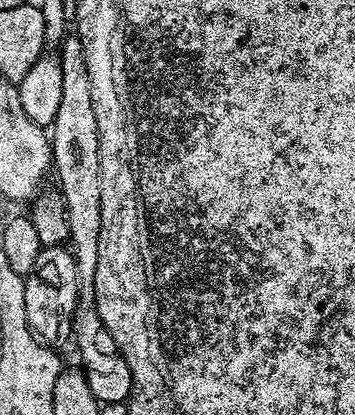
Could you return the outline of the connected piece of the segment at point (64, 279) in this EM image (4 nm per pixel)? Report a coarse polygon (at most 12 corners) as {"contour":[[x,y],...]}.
{"contour":[[46,245],[25,277],[27,323],[69,345],[77,306],[72,252]]}

